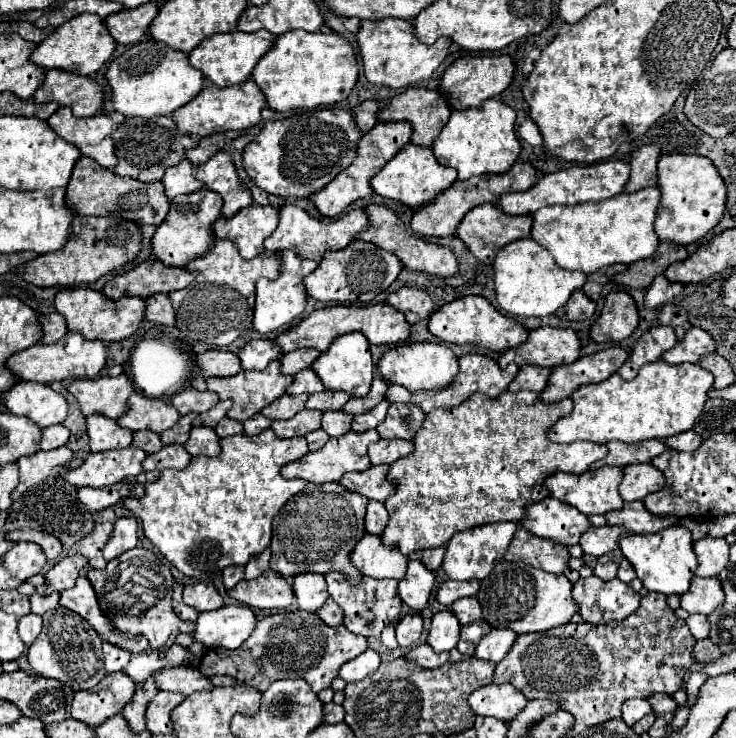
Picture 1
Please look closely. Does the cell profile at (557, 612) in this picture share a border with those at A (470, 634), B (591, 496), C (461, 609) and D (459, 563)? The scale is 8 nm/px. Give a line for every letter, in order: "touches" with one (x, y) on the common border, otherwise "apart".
A: touches (488, 622)
B: apart
C: touches (480, 606)
D: touches (491, 570)

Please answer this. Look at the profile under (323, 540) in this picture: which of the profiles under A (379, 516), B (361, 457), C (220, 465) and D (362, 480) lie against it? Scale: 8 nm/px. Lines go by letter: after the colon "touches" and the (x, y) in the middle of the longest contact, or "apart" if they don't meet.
A: touches (365, 516)
B: touches (323, 483)
C: touches (280, 510)
D: touches (353, 490)

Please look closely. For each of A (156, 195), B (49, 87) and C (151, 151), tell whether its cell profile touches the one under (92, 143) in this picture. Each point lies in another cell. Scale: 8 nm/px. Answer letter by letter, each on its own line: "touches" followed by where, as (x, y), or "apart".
A: touches (96, 161)
B: touches (78, 115)
C: touches (115, 148)

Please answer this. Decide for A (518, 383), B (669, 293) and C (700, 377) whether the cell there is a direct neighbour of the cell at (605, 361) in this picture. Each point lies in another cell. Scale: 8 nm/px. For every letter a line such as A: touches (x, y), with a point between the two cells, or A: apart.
A: touches (547, 382)
B: apart
C: touches (593, 383)

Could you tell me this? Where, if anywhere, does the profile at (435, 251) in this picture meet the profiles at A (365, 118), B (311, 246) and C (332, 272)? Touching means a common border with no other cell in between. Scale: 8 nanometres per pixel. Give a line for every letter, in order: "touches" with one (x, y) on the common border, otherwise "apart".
A: apart
B: touches (369, 223)
C: touches (383, 249)

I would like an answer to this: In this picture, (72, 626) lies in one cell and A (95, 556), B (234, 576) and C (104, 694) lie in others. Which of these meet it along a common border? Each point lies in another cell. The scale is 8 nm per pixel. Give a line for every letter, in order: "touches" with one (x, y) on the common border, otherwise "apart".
A: apart
B: apart
C: touches (93, 686)

